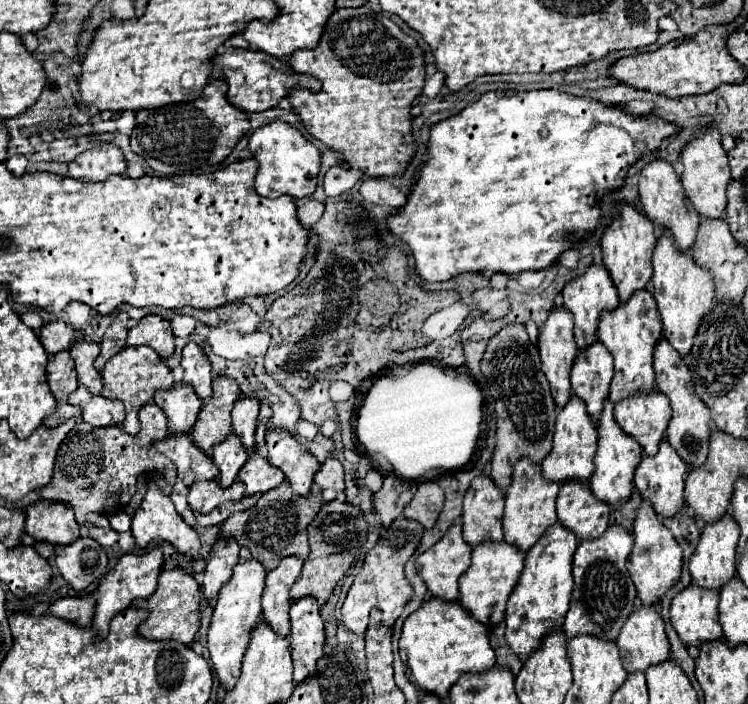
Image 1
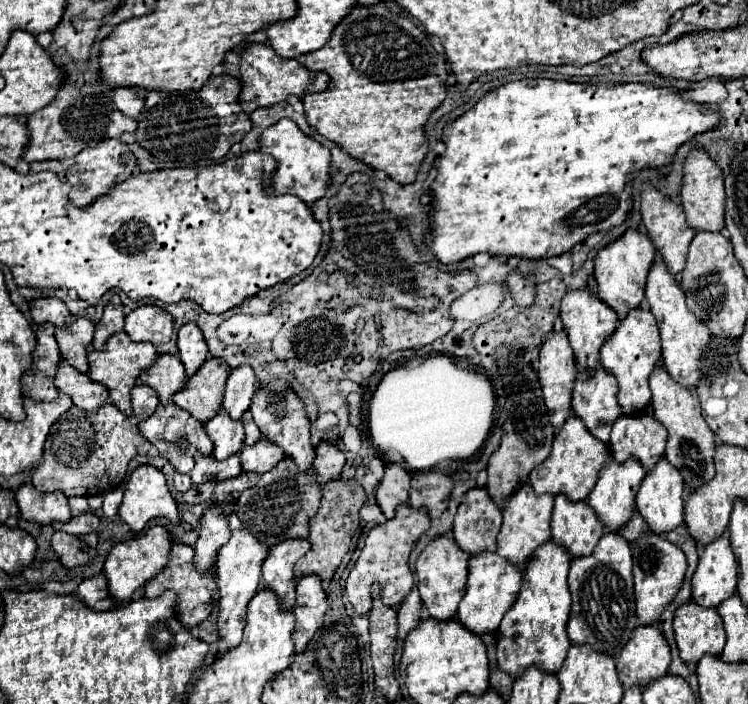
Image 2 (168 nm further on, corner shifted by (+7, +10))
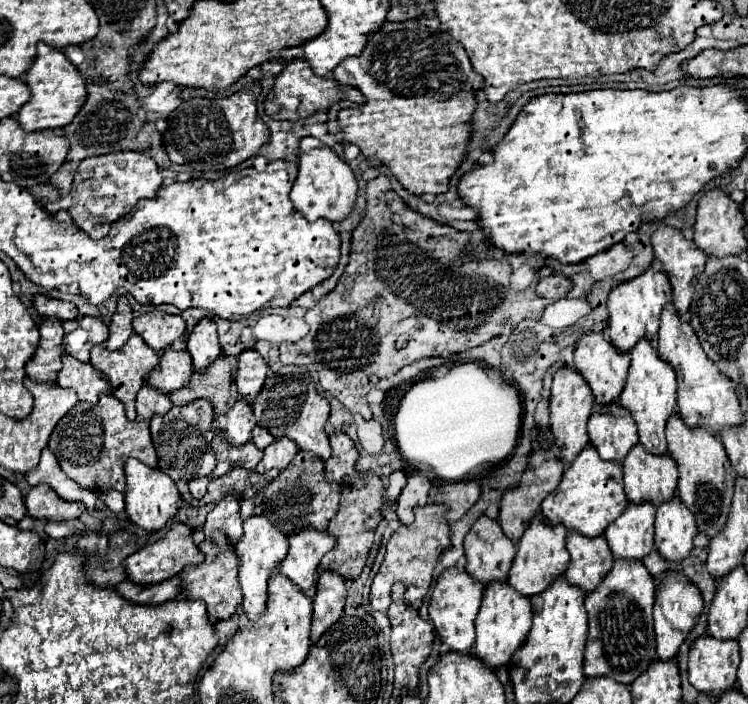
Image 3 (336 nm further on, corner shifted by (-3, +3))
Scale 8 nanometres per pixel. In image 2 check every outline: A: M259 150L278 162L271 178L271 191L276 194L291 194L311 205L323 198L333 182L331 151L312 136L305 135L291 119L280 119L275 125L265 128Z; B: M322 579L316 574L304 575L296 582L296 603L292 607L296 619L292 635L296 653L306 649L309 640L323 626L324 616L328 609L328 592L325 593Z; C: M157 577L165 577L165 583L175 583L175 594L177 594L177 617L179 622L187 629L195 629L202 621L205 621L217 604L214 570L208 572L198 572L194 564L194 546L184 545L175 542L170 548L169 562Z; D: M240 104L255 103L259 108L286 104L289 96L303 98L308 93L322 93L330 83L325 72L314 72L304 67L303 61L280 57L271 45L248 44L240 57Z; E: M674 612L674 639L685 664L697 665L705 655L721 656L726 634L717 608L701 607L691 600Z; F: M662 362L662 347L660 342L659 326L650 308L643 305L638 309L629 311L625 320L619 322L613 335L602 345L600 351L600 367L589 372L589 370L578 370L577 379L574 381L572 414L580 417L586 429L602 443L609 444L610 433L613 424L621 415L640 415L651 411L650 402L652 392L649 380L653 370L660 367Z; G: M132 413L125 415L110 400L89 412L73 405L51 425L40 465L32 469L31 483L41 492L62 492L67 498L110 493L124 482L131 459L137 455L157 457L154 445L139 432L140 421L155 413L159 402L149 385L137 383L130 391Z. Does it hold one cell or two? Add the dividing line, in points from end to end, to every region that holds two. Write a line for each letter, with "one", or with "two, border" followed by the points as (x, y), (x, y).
A: one
B: one
C: one
D: one
E: one
F: two, border (600, 367), (604, 368), (616, 381), (616, 397), (622, 414)
G: one

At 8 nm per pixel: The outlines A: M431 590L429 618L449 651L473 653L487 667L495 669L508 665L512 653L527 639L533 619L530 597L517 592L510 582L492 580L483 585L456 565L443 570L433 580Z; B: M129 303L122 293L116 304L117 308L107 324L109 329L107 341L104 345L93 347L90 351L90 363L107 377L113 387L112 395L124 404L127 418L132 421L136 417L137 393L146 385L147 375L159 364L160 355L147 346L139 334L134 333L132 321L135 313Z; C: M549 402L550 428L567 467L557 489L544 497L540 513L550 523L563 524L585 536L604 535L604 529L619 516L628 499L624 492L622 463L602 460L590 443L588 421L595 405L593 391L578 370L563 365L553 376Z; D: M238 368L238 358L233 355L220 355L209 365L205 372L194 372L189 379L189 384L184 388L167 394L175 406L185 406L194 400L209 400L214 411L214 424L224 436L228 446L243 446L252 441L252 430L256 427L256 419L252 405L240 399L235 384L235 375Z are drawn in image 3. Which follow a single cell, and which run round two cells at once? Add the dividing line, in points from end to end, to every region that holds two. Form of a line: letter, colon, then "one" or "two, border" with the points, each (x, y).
A: two, border (486, 585), (483, 589), (481, 603), (473, 623), (475, 631), (473, 652)
B: two, border (133, 332), (116, 349), (108, 349), (103, 346)
C: two, border (590, 443), (578, 454), (567, 466)
D: two, border (240, 399), (224, 413), (214, 417)

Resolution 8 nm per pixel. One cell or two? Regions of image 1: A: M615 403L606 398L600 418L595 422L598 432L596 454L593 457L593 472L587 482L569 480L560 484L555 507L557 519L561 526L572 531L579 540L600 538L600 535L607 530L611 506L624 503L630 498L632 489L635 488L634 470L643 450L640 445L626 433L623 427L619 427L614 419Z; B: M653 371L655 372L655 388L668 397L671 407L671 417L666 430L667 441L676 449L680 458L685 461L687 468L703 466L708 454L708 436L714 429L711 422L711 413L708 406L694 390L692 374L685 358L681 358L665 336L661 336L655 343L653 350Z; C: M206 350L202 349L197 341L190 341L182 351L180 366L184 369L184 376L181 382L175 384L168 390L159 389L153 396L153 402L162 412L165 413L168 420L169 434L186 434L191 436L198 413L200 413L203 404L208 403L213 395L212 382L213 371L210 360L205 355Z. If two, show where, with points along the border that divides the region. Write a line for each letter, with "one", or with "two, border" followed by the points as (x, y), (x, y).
A: two, border (587, 482), (591, 492), (610, 506)
B: one
C: two, border (181, 382), (187, 384), (195, 392), (202, 404)

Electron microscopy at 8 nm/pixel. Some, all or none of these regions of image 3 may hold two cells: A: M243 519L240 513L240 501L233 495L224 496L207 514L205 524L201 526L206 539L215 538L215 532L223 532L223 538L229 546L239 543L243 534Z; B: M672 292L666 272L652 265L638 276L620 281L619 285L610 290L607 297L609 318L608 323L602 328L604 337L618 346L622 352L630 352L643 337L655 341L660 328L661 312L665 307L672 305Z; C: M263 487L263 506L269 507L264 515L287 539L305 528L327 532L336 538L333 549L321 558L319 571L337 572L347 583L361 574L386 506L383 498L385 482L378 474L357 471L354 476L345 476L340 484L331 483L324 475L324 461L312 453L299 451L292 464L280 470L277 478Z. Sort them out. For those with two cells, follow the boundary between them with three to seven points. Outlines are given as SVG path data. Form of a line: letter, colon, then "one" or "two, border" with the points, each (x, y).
A: one
B: one
C: two, border (340, 484), (338, 510), (328, 522), (326, 531)

